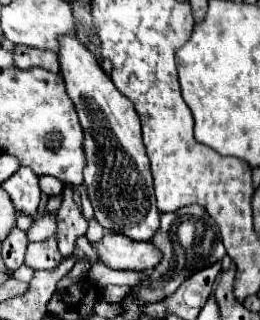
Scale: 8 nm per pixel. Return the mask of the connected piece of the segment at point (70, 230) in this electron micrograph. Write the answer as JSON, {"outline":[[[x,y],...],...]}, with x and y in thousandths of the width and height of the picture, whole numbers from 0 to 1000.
{"outline":[[[254,578],[238,597],[238,641],[215,659],[215,741],[223,778],[246,803],[285,791],[285,753],[331,728],[338,691],[315,678],[308,647],[277,622],[277,578]]]}

